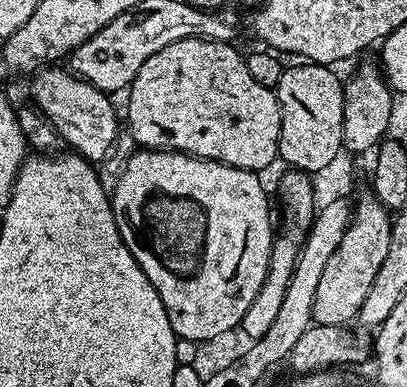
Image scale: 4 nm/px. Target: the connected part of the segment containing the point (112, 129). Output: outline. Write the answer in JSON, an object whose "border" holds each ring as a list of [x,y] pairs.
{"border":[[[51,64],[40,69],[29,82],[29,98],[35,109],[51,122],[51,127],[67,142],[72,151],[92,164],[102,162],[103,157],[115,146],[115,137],[121,133],[121,118],[115,115],[108,91],[99,90],[83,78],[71,73],[62,65]]]}

